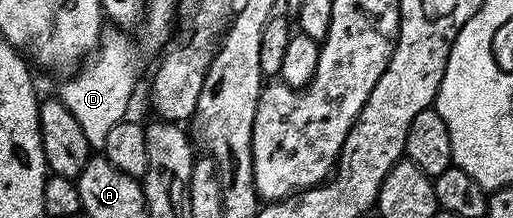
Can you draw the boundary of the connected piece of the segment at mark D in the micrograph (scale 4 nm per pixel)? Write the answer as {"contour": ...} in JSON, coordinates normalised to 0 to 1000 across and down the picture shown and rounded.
{"contour":[[[230,128],[209,133],[189,229],[166,271],[158,317],[136,349],[146,358],[133,362],[117,417],[125,495],[133,495],[140,532],[148,532],[177,679],[197,679],[218,569],[248,537],[253,445],[259,440],[261,408],[269,394],[269,353],[277,339],[277,248],[269,234],[267,202],[246,156],[251,151]]]}

